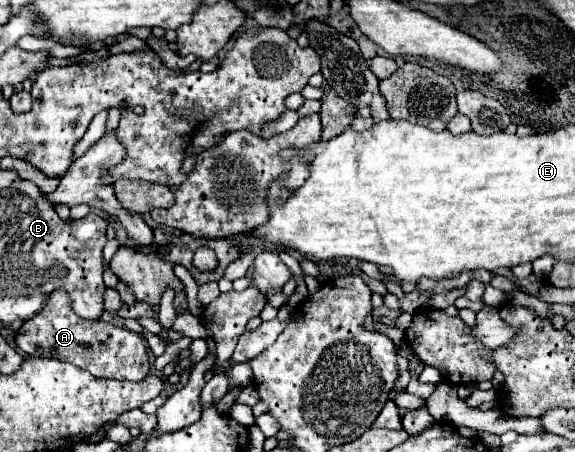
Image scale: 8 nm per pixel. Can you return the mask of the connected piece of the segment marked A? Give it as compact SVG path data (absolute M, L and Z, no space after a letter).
M56 289L48 295L40 313L26 321L16 333L16 345L30 357L50 357L64 363L72 363L90 371L94 377L106 379L130 379L140 381L150 373L148 351L144 339L126 327L116 327L100 319L80 319L72 311L72 303L64 289Z

